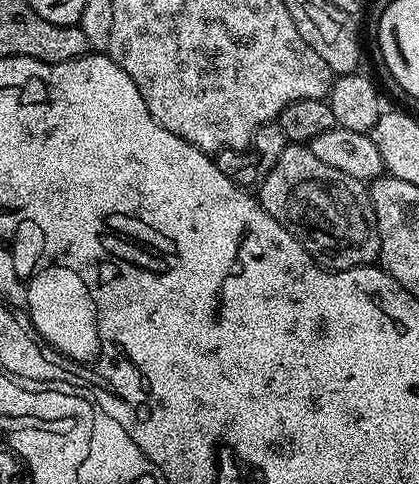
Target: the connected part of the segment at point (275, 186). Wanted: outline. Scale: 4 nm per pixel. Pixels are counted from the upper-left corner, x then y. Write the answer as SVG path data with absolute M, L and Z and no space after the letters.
M299 143L285 146L283 153L279 153L279 161L275 161L275 169L267 173L260 185L259 202L263 210L271 213L279 225L288 229L305 246L305 251L313 258L313 262L320 263L322 267L330 271L346 271L352 267L368 267L378 262L381 242L368 186L360 179L347 177L347 173L339 173L339 169L331 169L331 165L323 165L323 161L311 153L309 146Z

